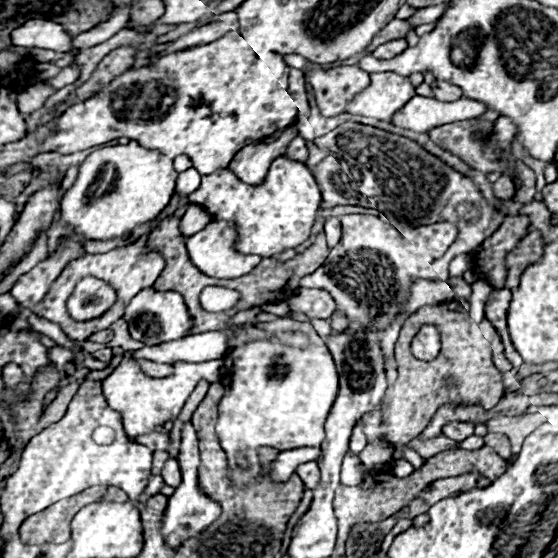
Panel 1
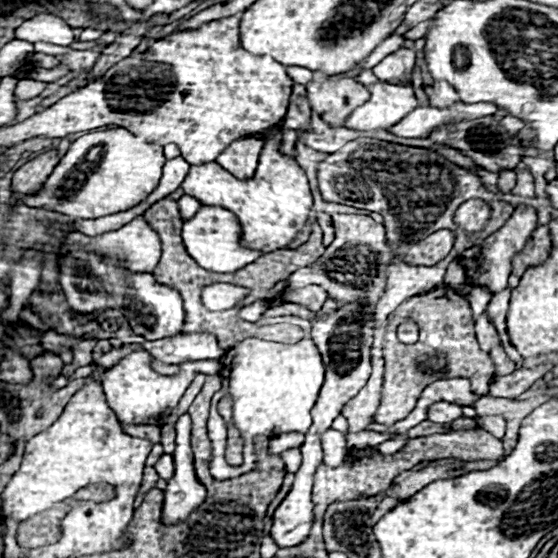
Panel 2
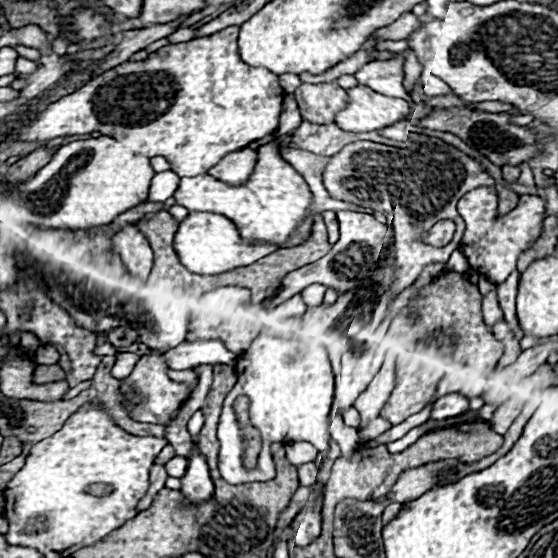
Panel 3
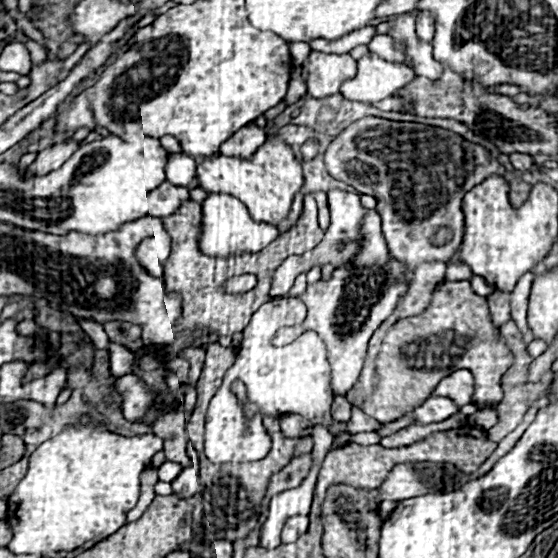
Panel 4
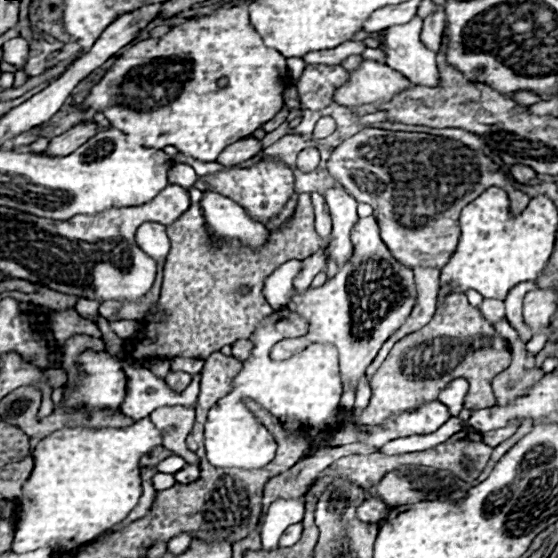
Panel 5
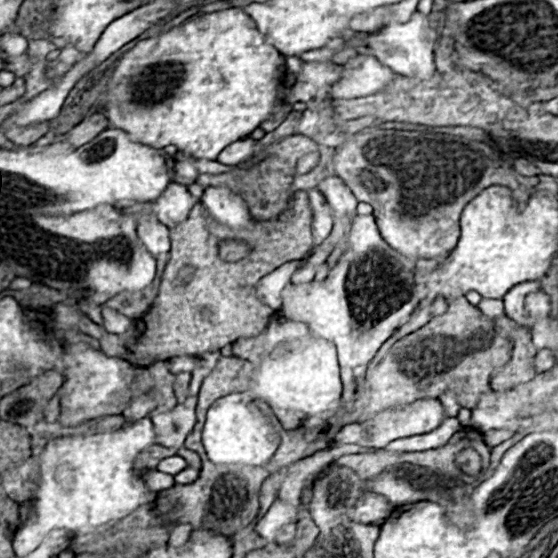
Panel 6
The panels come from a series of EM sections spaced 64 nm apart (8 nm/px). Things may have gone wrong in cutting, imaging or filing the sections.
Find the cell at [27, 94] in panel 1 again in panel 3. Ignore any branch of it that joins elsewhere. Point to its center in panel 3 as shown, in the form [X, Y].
[0, 94]

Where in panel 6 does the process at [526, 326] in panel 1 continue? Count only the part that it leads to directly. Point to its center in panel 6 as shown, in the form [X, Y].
[538, 304]

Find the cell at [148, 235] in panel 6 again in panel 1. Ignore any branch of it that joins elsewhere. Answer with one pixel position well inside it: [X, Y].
[132, 268]

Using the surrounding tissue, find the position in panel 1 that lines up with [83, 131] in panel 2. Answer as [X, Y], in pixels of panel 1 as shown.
[90, 145]

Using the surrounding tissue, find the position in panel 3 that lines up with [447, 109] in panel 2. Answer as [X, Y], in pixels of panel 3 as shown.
[446, 106]

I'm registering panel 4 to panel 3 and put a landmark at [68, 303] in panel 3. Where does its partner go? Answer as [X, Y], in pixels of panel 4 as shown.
[62, 300]

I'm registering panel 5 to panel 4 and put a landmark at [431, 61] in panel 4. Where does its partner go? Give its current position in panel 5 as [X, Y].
[434, 74]

